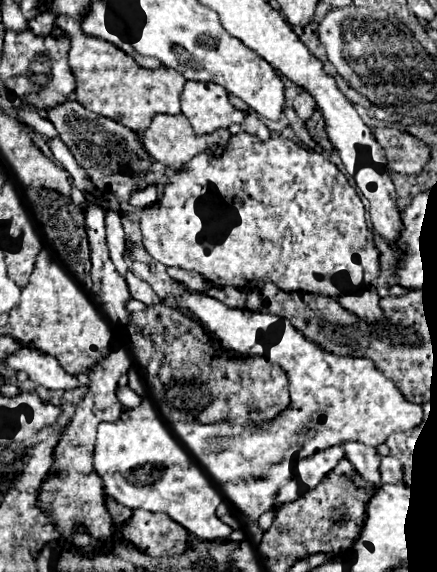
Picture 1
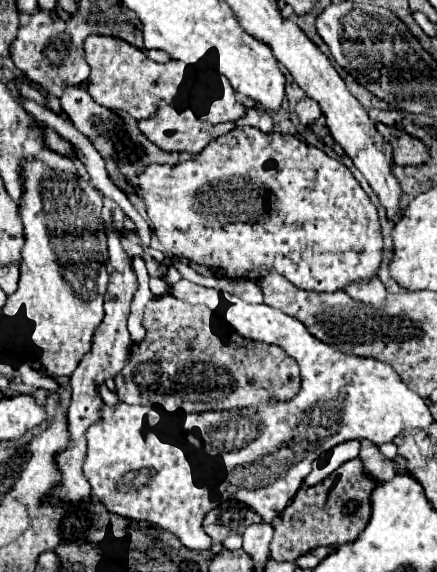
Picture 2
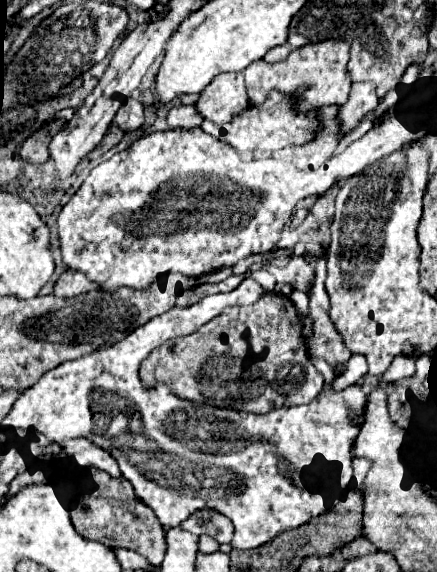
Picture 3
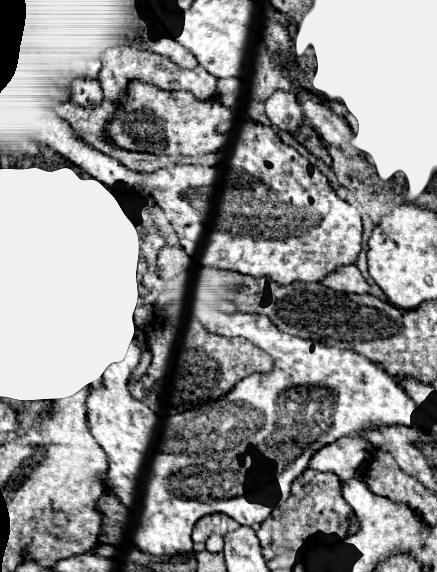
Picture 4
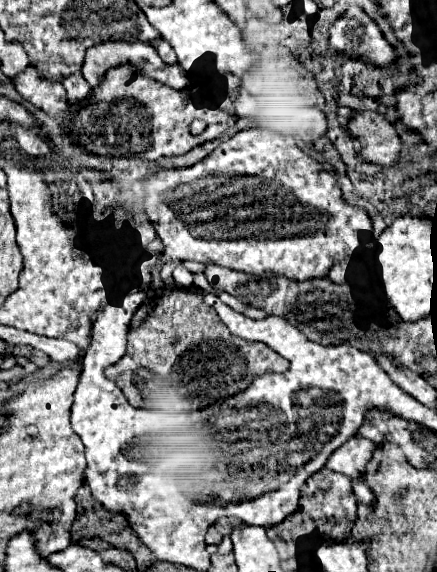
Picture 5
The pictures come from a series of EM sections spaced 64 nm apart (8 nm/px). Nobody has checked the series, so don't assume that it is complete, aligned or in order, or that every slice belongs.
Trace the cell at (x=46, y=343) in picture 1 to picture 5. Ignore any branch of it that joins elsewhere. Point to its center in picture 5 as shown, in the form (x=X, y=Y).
(x=60, y=288)

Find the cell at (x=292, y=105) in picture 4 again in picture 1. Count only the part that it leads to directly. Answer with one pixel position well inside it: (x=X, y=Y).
(x=304, y=106)

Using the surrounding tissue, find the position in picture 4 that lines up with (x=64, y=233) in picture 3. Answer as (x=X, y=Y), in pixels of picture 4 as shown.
(x=359, y=235)

